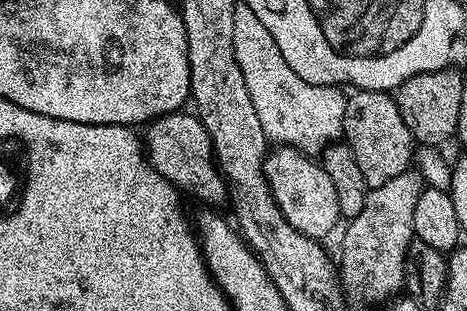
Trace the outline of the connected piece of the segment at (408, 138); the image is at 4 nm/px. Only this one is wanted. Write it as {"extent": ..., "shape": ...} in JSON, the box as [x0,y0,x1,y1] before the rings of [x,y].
{"extent":[342,89,416,188],"shape":[[[355,89],[347,97],[342,138],[370,188],[388,184],[388,180],[411,169],[415,161],[416,143],[412,132],[408,132],[408,124],[404,124],[404,116],[400,116],[395,95],[384,90]]]}

